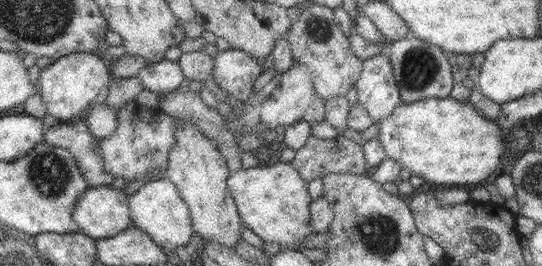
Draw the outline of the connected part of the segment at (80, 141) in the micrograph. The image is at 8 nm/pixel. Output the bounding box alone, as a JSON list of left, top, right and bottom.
[46,121,115,187]

